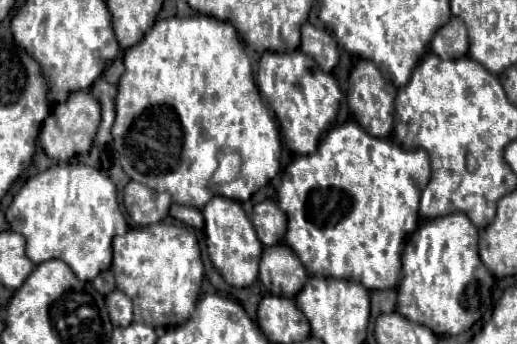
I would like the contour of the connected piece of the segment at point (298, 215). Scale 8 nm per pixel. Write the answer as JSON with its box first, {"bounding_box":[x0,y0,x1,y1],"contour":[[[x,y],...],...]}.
{"bounding_box":[277,121,431,289],"contour":[[[355,121],[336,125],[327,131],[325,139],[321,141],[321,145],[317,147],[315,153],[295,157],[293,163],[289,163],[283,170],[282,183],[277,191],[277,198],[278,206],[285,211],[285,215],[289,219],[285,243],[297,253],[297,257],[301,259],[301,263],[305,265],[309,275],[349,279],[349,281],[363,283],[367,289],[393,289],[393,287],[397,287],[399,273],[401,273],[401,249],[403,249],[407,235],[411,235],[417,229],[419,197],[421,197],[421,189],[425,189],[425,185],[429,183],[429,177],[431,177],[431,165],[429,165],[429,155],[425,153],[425,149],[403,149],[401,145],[394,143],[391,139],[373,137]]]}

